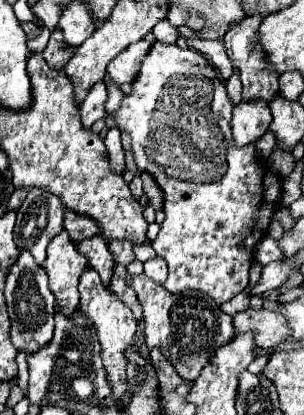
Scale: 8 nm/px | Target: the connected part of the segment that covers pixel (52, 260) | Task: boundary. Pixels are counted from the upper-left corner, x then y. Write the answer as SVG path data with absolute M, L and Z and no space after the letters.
M66 231L50 241L44 269L48 273L50 291L56 295L56 309L66 317L72 317L72 313L78 309L78 281L86 265L86 257L78 253Z

